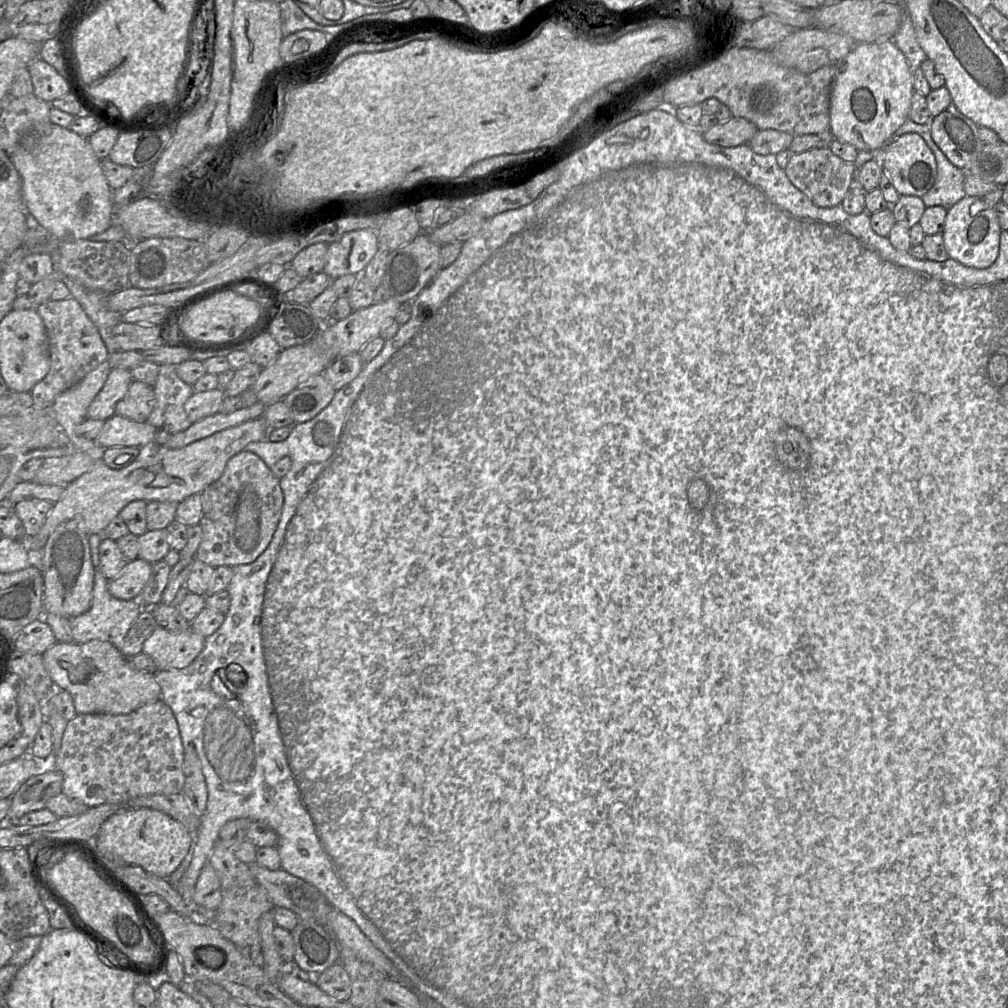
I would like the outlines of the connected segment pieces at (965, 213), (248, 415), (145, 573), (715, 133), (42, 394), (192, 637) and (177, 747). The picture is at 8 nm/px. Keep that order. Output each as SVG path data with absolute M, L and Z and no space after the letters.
M1002 188L980 197L966 196L947 210L942 232L944 246L949 258L964 266L985 269L991 266L999 253L1000 228L995 205L1001 201Z
M257 401L249 407L244 407L229 414L217 412L191 423L187 429L171 435L162 446L170 449L182 448L218 431L261 417L265 407L263 403Z
M136 558L127 563L123 571L108 583L109 593L120 600L138 600L150 575L152 564Z
M732 117L719 122L702 135L706 142L722 147L736 147L747 144L758 132L755 124L741 117Z
M73 297L48 300L36 308L46 327L50 368L47 375L30 391L32 407L51 407L55 398L79 382L87 373L108 359L107 348L95 324L89 319L79 302Z
M157 627L145 640L142 653L149 655L159 671L183 669L203 650L205 638L192 629L171 632Z
M161 699L143 705L129 714L78 714L68 721L59 752L55 755L54 768L63 775L62 793L70 798L78 799L87 807L94 807L107 803L126 803L129 800L144 795L152 794L180 794L184 786L184 748L180 737L175 716L170 707Z

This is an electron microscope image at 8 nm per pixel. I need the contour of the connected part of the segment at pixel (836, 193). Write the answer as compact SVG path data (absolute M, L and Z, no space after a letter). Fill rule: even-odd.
M823 147L794 153L784 170L791 183L816 206L831 208L842 203L849 190L855 165L835 155L830 148Z

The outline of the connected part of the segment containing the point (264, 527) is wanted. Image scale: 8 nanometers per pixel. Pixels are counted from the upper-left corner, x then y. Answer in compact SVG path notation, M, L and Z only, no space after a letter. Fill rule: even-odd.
M242 450L228 460L221 477L203 490L201 504L202 539L195 558L214 568L250 564L268 547L277 528L283 509L280 479L259 456Z

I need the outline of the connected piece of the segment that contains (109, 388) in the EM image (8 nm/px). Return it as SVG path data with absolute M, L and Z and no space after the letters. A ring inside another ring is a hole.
M112 368L108 377L87 409L90 419L106 420L115 414L115 407L128 391L133 381L129 369Z

